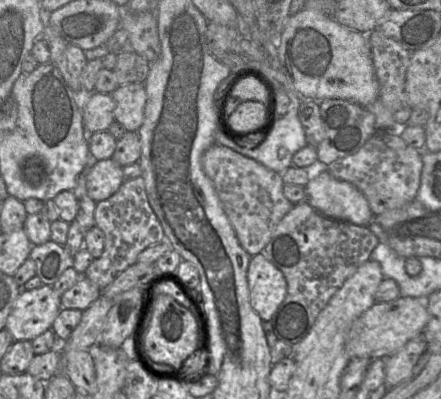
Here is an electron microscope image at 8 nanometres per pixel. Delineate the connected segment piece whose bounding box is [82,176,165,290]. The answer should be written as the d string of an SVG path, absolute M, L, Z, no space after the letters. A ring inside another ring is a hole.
M142 176L125 180L114 195L96 203L94 218L95 225L105 235L105 246L102 255L93 260L82 276L97 284L101 290L135 264L142 251L165 237L162 225L148 201Z

